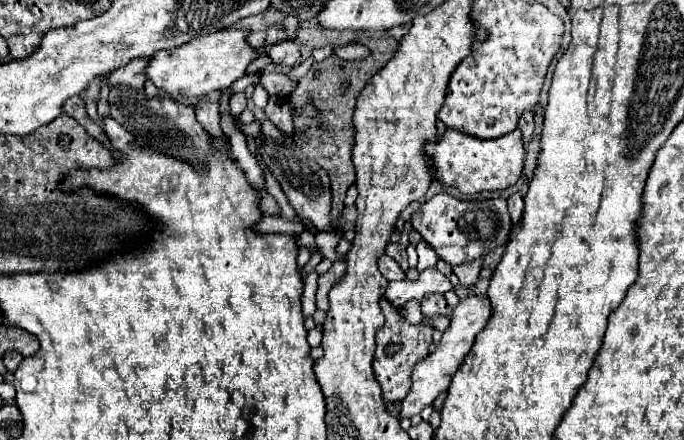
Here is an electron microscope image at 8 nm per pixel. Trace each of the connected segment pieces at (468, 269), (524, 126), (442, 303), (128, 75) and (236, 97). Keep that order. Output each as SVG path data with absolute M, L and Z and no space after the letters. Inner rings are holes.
M476 259L476 261L472 261L472 263L464 263L464 265L452 267L454 275L458 275L458 279L460 279L460 283L462 283L464 287L472 287L472 285L478 281L480 269L482 269L482 259Z
M524 113L520 117L520 123L518 123L518 129L522 131L522 141L524 145L530 141L532 137L532 131L534 131L534 113Z
M428 295L428 299L422 299L422 315L434 317L434 315L452 315L452 307L446 303L444 295Z
M134 59L132 63L112 71L106 75L106 83L108 87L114 85L128 85L130 89L144 93L144 63L148 63L148 59Z
M234 93L230 97L230 113L232 115L240 115L246 109L246 105L248 105L248 99L244 97L244 93Z

